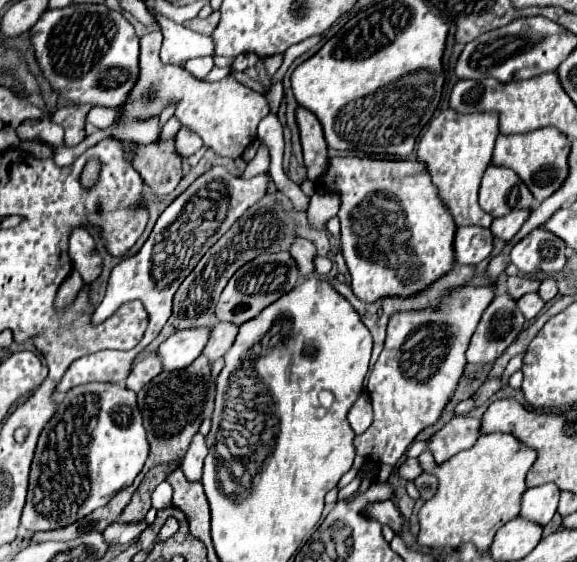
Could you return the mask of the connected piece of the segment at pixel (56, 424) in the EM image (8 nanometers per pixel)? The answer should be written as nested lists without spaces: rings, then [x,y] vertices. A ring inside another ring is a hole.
[[[88,383],[70,389],[64,401],[56,407],[54,417],[46,423],[38,437],[38,445],[30,467],[28,497],[22,511],[22,527],[28,531],[58,529],[86,517],[98,507],[104,507],[122,487],[132,485],[134,477],[144,467],[146,457],[148,441],[142,425],[142,415],[136,405],[136,393],[112,383]]]

